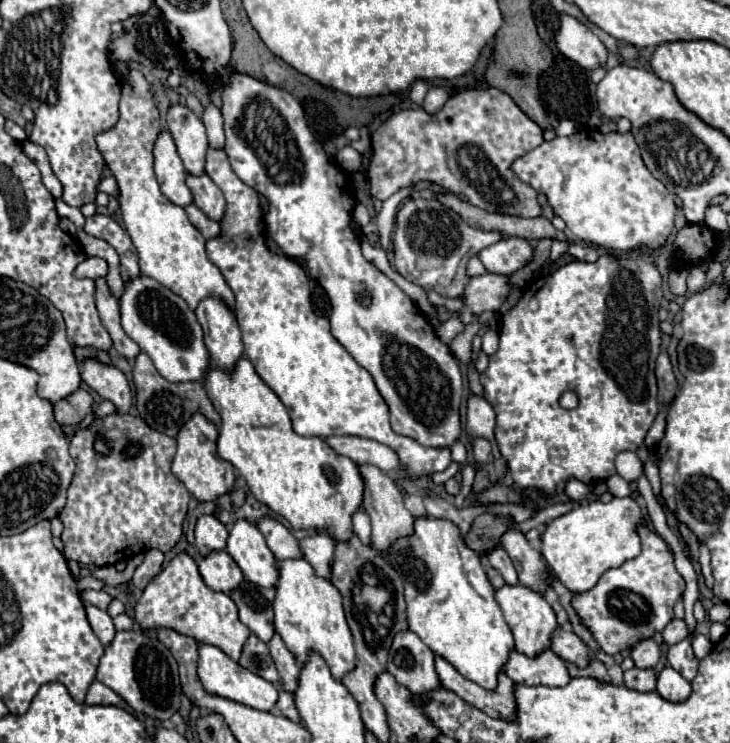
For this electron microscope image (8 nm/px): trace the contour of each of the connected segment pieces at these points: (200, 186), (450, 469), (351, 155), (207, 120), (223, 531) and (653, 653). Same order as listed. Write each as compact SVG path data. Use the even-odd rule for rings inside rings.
M188 175L186 183L194 195L194 205L200 211L208 213L208 217L212 217L214 221L220 221L226 211L226 201L222 191L216 187L216 183L208 175L200 175L200 177Z
M451 461L450 465L442 472L434 473L432 475L432 480L435 485L444 485L449 479L454 477L456 473L459 471L460 466L454 461Z
M350 145L338 151L336 161L338 161L338 163L340 163L348 173L358 171L358 169L360 169L360 165L362 165L362 157L360 157L360 153L358 153L356 149L352 149Z
M210 105L204 109L204 127L208 133L208 141L212 149L224 149L224 123L222 123L222 113L218 107Z
M202 515L196 523L196 551L200 557L206 557L212 551L224 551L228 529L212 515Z
M642 639L632 647L630 657L638 669L648 669L648 667L654 667L658 663L660 647L652 639Z

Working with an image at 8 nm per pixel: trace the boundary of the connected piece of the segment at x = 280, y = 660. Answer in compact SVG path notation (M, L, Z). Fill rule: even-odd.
M274 635L272 641L268 643L268 647L270 647L270 655L274 659L274 665L278 669L278 675L280 675L282 691L294 695L296 693L296 685L298 685L298 677L300 677L300 667L296 665L294 655L286 649L284 641L280 639L280 635Z

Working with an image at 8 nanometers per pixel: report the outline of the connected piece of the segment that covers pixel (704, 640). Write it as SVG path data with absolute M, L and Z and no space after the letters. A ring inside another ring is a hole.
M696 635L696 637L694 637L694 641L692 641L692 647L694 647L696 657L698 657L698 659L702 659L702 657L706 657L706 655L710 653L712 643L710 643L710 639L708 639L708 637L704 637L704 635Z

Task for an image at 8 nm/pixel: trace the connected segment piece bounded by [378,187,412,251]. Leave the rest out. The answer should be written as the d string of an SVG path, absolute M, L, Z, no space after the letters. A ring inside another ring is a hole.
M410 187L406 189L400 189L396 195L392 195L390 199L386 199L382 203L382 209L378 213L378 235L382 248L387 251L391 244L392 227L394 227L394 219L396 219L396 211L398 211L398 205L402 199L406 199L410 195Z

